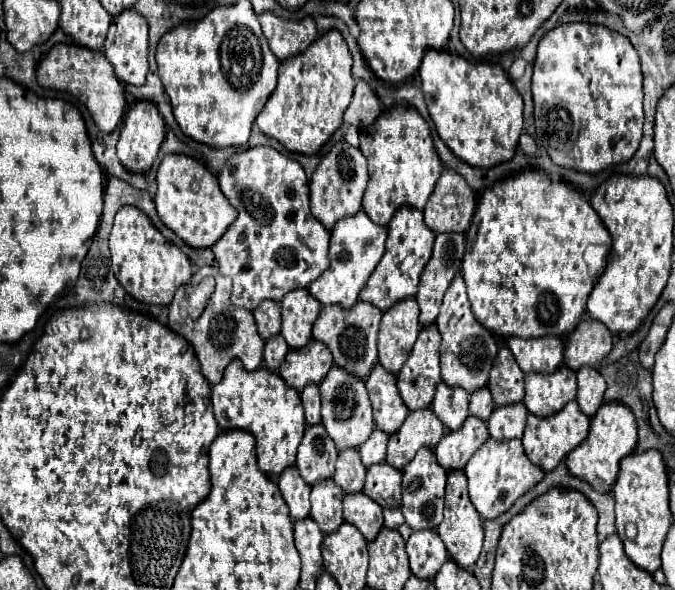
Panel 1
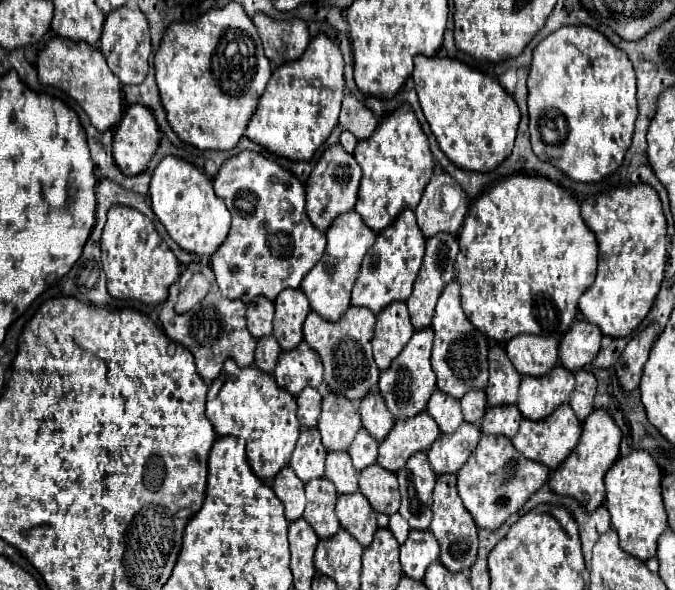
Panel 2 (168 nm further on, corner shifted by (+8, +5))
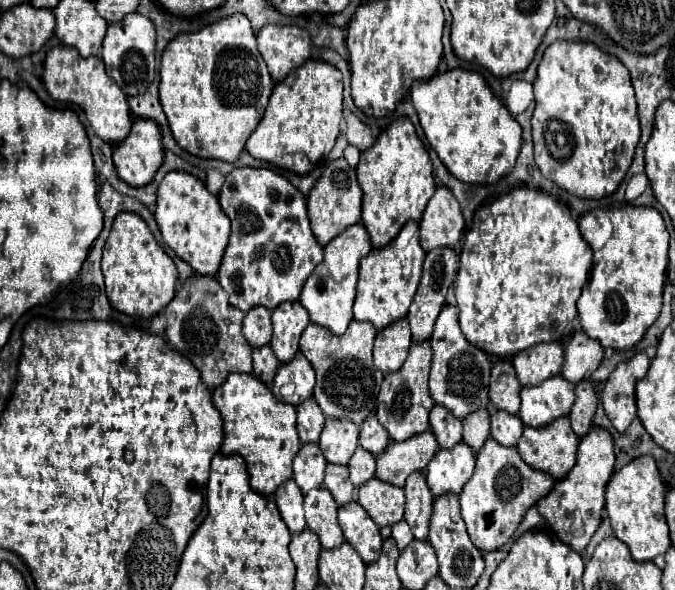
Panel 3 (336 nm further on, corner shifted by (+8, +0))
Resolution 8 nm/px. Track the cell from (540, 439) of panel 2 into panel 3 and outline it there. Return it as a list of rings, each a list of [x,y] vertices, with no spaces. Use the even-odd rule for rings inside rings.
[[[560,417],[546,427],[524,427],[516,449],[530,467],[562,479],[574,467],[578,441],[568,417]]]

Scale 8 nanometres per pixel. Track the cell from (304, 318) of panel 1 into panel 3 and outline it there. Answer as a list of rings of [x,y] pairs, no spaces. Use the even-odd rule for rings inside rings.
[[[298,301],[280,303],[272,311],[272,323],[274,323],[274,335],[270,341],[270,347],[274,355],[286,363],[292,359],[292,355],[298,353],[298,341],[306,325],[310,323],[308,311]]]

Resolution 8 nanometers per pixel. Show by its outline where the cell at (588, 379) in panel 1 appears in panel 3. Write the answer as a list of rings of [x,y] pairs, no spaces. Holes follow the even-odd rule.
[[[582,379],[580,383],[576,383],[576,401],[574,401],[568,417],[572,421],[572,429],[578,437],[584,437],[590,431],[596,405],[598,405],[598,399],[594,393],[594,385],[588,379]]]

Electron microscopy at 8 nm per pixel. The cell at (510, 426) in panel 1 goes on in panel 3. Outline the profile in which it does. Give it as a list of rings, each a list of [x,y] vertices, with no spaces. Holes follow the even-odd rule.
[[[492,411],[492,439],[502,443],[504,447],[514,447],[522,435],[522,421],[518,415],[510,415],[506,411]]]

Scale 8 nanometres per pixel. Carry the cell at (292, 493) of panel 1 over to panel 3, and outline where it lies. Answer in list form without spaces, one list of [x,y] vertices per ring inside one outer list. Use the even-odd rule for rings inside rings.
[[[288,479],[288,483],[282,483],[276,493],[274,493],[276,505],[282,513],[284,523],[288,525],[290,533],[298,533],[300,529],[306,529],[306,521],[304,521],[304,495],[302,491],[296,487],[294,479]]]

